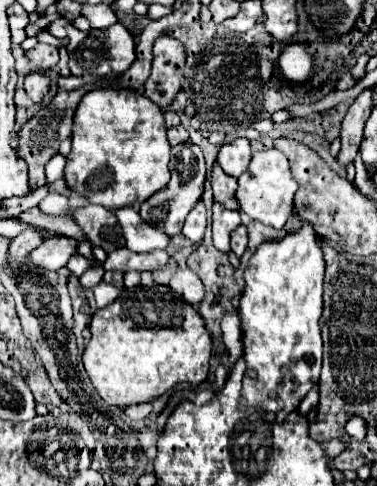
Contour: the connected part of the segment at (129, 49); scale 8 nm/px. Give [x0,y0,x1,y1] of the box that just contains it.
[48,16,136,76]

